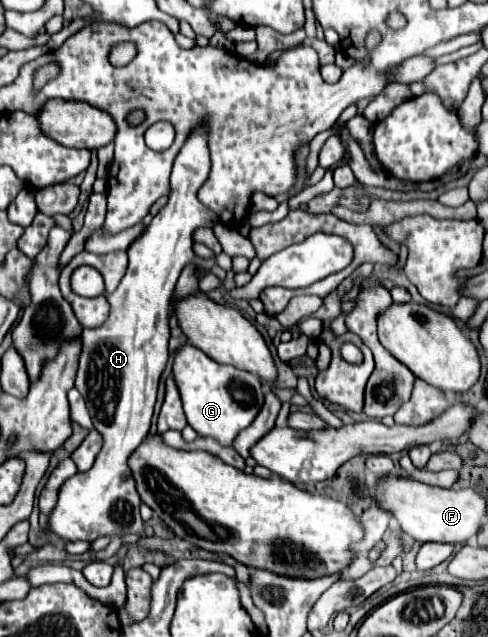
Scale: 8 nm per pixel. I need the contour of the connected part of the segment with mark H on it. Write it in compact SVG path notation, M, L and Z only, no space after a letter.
M197 126L187 136L173 162L169 202L151 220L141 238L129 246L127 274L117 290L107 296L111 304L109 318L99 328L82 330L83 352L75 388L83 394L93 426L103 436L103 448L91 470L77 472L65 480L59 490L59 500L47 518L47 530L65 542L93 542L99 536L143 532L143 520L139 516L141 498L135 490L127 458L147 436L151 426L157 384L169 358L167 322L177 278L189 262L207 270L215 264L215 260L201 260L191 248L193 230L201 226L213 228L217 224L217 216L197 200L197 190L205 184L211 170L207 140L207 126Z

